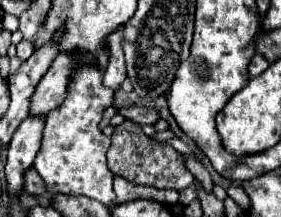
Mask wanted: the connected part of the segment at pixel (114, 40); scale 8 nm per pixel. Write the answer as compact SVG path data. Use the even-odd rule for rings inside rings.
M120 27L118 31L114 31L108 37L108 47L110 47L110 61L104 73L104 85L118 89L120 83L126 79L126 65L124 65L124 53L120 49L120 41L122 41L122 31L124 27Z

